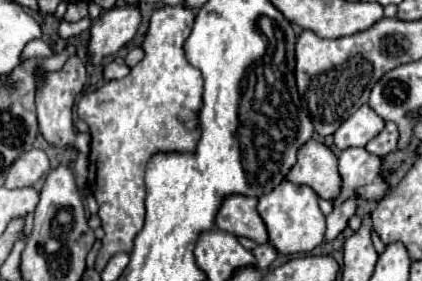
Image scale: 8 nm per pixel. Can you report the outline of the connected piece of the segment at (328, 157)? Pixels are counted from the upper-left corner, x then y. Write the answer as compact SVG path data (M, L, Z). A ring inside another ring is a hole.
M310 139L298 151L298 161L288 173L288 181L312 187L322 199L334 201L342 189L336 155L324 145Z

